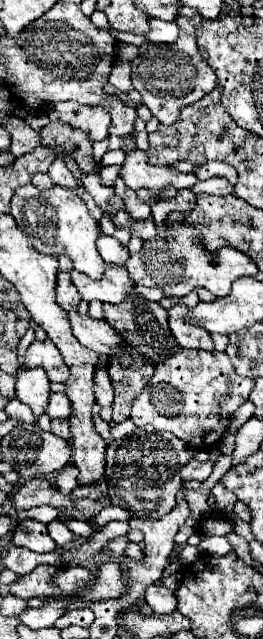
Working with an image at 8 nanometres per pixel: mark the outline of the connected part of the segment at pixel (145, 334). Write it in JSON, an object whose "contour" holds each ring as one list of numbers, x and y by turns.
{"contour":[[128,296,126,302,122,302,120,306,104,304,104,320,110,322,130,346,138,348,144,356,152,358,154,362,162,362,168,354,180,348,170,334,168,312,158,302,148,302,148,300,138,300,134,296]]}

